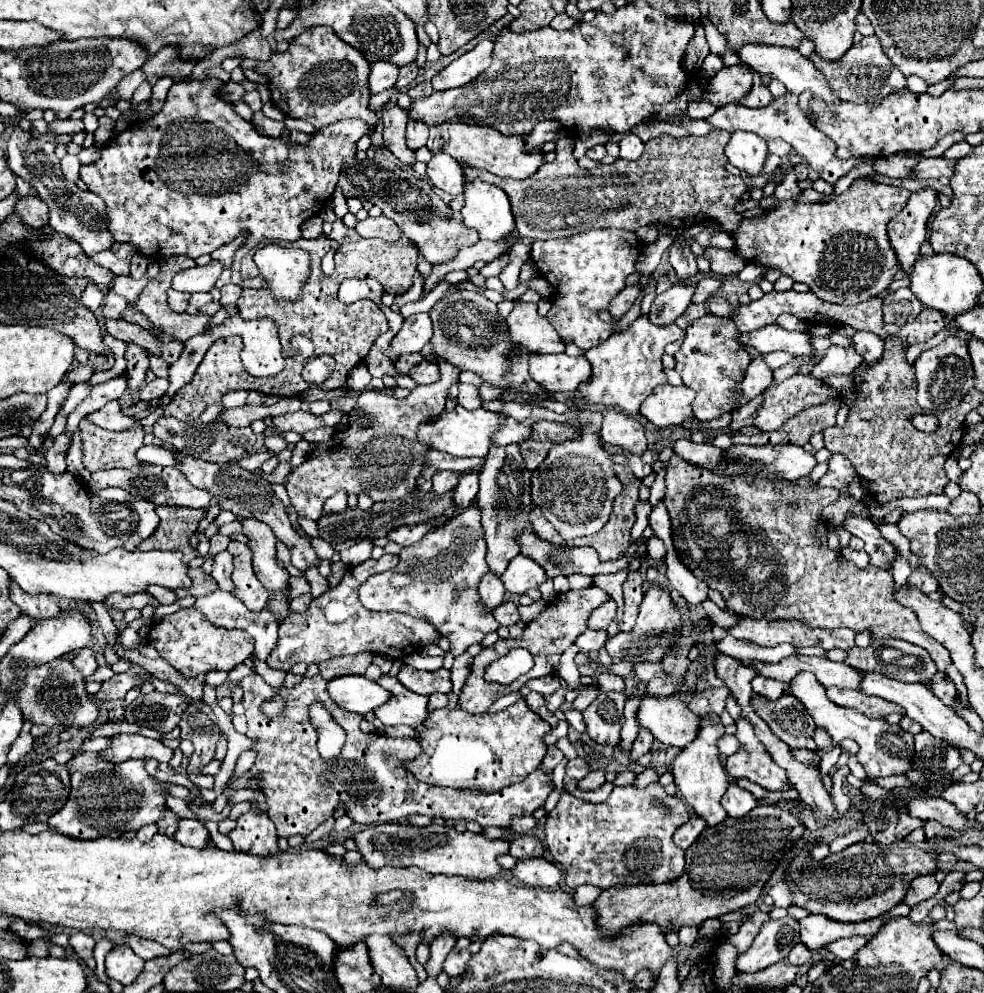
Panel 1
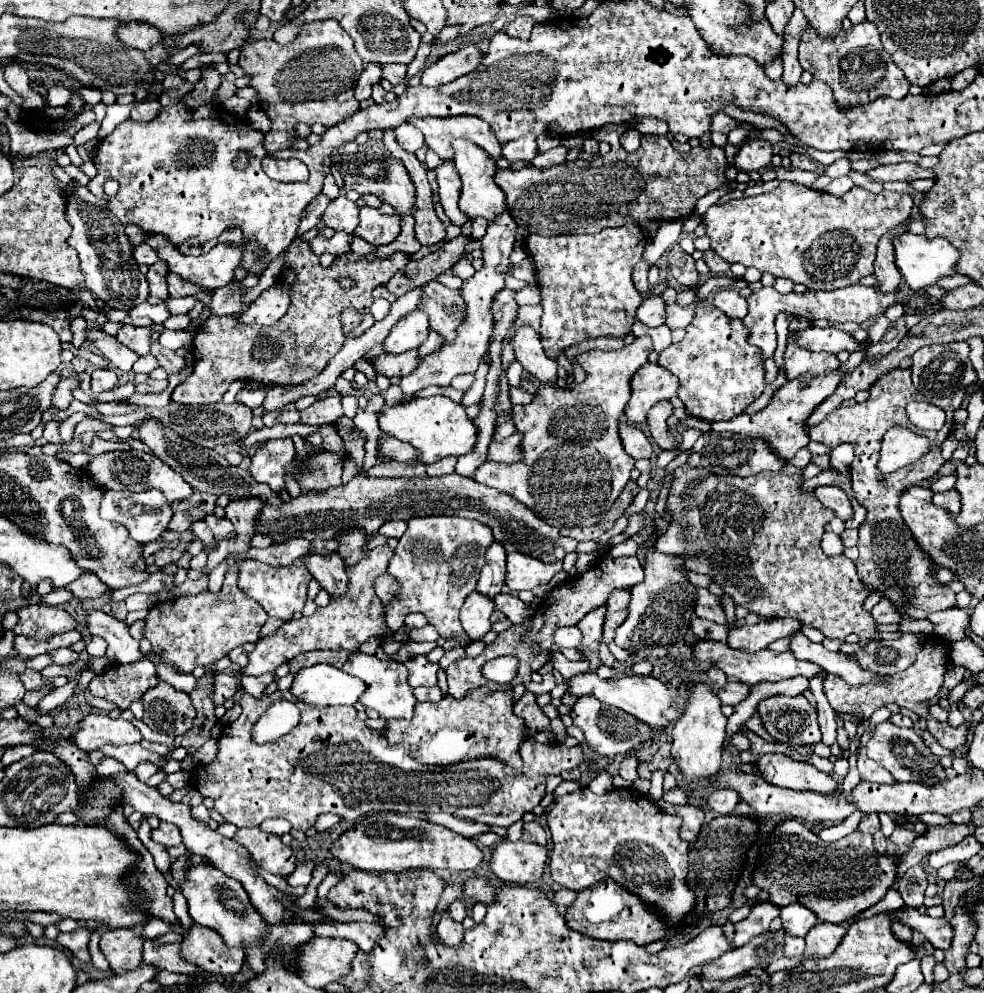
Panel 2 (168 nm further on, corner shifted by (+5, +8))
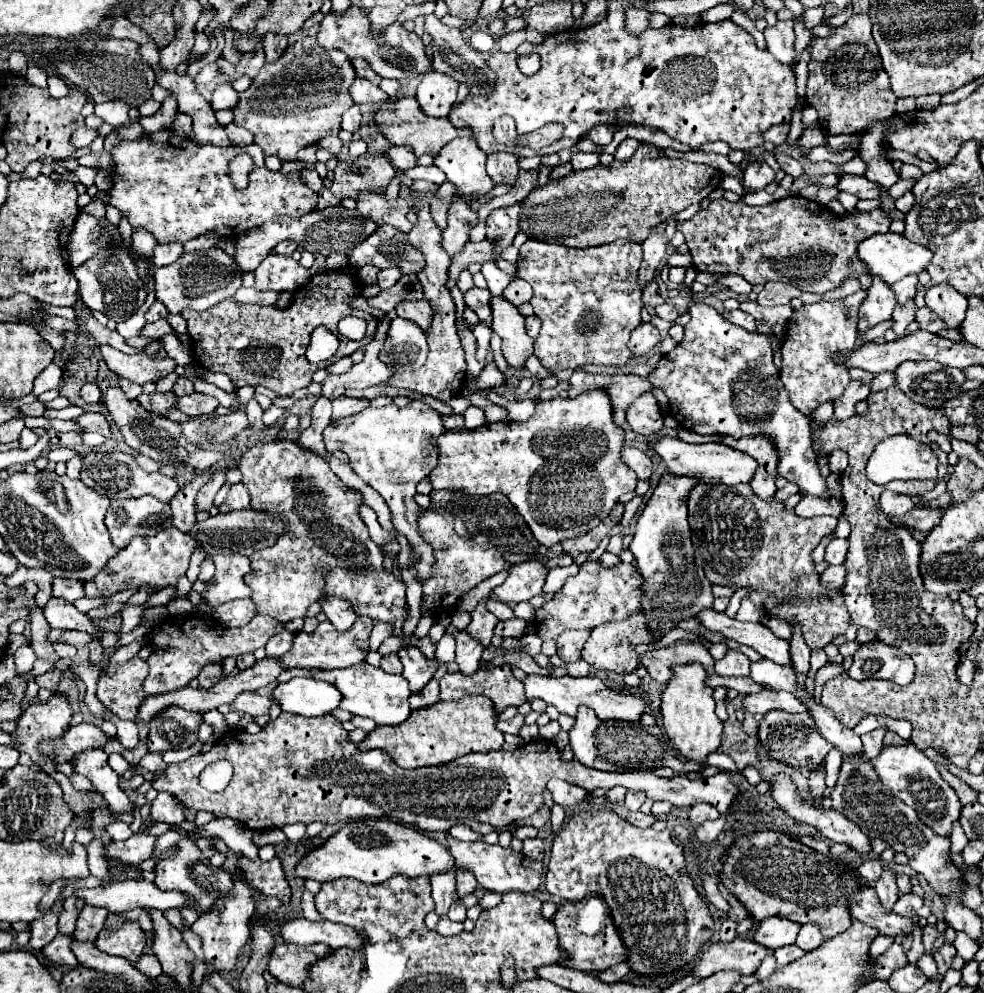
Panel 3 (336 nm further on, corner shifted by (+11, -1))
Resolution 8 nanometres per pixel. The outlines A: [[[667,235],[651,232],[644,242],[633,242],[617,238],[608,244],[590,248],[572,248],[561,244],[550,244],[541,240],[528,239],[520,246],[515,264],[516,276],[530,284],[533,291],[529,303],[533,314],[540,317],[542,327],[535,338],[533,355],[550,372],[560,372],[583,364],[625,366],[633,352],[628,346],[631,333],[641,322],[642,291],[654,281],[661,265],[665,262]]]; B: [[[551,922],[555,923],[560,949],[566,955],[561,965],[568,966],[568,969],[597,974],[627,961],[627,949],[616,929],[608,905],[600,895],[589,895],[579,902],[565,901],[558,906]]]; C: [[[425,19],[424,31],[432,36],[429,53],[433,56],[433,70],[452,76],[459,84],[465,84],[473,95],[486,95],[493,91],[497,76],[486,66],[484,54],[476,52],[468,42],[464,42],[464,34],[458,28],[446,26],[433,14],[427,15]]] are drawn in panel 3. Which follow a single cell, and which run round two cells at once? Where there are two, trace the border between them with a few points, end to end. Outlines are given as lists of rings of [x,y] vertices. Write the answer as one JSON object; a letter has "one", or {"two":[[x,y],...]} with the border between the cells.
{"A":{"two":[[641,243],[642,259],[636,275],[636,282],[641,291]]},"B":"one","C":"one"}

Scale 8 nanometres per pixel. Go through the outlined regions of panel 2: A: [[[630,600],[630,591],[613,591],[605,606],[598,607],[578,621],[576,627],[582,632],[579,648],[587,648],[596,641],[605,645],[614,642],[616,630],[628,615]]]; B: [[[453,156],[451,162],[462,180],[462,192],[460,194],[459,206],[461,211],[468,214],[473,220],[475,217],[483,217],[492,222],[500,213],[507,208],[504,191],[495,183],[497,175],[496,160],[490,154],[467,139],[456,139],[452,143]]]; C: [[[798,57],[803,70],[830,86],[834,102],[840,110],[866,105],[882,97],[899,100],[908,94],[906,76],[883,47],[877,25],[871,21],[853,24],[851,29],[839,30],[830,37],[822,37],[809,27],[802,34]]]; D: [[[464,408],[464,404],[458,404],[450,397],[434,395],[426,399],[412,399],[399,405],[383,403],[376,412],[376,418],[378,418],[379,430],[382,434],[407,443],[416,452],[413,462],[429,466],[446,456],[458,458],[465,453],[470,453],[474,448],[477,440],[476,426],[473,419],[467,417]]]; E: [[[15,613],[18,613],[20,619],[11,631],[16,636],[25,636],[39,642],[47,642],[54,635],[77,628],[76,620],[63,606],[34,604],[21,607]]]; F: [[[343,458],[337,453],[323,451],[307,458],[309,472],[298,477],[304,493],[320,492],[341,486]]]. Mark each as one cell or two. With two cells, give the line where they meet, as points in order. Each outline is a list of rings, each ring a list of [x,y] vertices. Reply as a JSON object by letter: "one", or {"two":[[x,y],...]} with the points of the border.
{"A":{"two":[[605,606],[603,623],[601,640]]},"B":"one","C":"one","D":"one","E":"one","F":"one"}

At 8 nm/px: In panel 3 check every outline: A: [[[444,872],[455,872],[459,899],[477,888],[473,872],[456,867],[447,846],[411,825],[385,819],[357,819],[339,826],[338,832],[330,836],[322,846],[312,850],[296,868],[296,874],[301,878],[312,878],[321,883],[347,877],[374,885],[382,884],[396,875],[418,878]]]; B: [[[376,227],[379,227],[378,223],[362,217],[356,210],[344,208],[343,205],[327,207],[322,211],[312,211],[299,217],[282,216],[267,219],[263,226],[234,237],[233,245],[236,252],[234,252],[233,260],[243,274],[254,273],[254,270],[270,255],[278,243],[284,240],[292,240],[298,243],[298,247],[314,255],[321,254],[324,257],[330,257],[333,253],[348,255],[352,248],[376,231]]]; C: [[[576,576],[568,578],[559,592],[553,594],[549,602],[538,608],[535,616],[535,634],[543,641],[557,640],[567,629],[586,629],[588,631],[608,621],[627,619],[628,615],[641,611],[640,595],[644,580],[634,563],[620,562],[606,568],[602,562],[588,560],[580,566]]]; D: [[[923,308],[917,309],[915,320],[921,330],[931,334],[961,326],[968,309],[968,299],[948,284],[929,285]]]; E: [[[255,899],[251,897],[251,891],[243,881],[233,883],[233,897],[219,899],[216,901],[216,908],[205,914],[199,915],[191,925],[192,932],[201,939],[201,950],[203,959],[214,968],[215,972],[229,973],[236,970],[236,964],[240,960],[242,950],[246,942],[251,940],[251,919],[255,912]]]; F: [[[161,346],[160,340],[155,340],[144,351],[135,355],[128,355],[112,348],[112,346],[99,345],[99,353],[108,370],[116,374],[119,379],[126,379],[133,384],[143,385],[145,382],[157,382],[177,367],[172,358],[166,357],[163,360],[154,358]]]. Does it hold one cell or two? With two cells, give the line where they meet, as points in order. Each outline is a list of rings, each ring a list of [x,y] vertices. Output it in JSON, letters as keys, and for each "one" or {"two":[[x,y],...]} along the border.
{"A":"one","B":"one","C":"one","D":{"two":[[924,305],[927,305],[947,327]]},"E":"one","F":"one"}

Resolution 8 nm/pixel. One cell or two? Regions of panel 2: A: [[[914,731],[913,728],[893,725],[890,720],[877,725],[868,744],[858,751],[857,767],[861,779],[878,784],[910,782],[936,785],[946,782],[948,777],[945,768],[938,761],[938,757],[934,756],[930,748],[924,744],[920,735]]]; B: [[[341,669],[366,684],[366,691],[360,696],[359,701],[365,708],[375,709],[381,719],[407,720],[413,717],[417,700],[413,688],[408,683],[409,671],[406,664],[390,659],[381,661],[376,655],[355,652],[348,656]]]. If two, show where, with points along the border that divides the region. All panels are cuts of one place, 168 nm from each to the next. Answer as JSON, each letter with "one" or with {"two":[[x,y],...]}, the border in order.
{"A":{"two":[[865,747],[866,754],[880,764],[895,781]]},"B":"one"}

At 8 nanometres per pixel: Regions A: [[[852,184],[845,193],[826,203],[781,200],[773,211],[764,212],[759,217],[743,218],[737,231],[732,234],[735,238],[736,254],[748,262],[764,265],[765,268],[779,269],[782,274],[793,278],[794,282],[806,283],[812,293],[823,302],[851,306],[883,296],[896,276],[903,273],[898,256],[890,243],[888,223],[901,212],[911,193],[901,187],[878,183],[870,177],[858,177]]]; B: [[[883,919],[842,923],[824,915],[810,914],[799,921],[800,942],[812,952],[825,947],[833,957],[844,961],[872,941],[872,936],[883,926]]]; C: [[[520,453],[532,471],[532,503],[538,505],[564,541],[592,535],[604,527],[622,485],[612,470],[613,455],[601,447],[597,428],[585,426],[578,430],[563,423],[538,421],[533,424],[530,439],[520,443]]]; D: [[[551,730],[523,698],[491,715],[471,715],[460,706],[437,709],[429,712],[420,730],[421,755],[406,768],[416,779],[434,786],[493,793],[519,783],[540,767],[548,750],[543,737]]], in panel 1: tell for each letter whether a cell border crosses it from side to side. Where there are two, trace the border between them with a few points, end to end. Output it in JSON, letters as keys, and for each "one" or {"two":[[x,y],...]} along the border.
{"A":"one","B":{"two":[[871,936],[868,934],[854,934],[838,938],[825,947]]},"C":{"two":[[581,430],[581,434],[576,439],[555,443],[532,472]]},"D":"one"}

